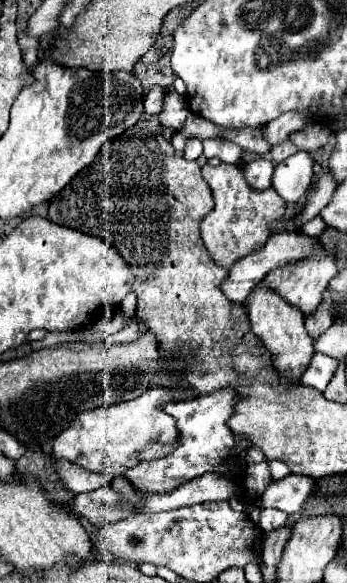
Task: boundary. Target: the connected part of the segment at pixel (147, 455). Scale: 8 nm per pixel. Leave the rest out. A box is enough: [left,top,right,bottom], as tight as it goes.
[139,441,179,463]

